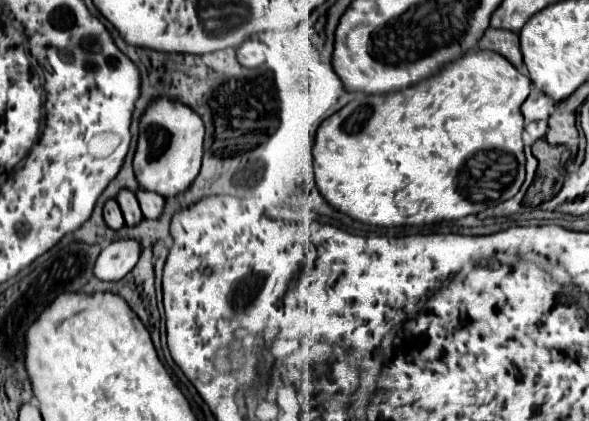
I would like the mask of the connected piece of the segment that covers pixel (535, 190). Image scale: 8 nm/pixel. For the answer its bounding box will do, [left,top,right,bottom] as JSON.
[524,140,564,206]

